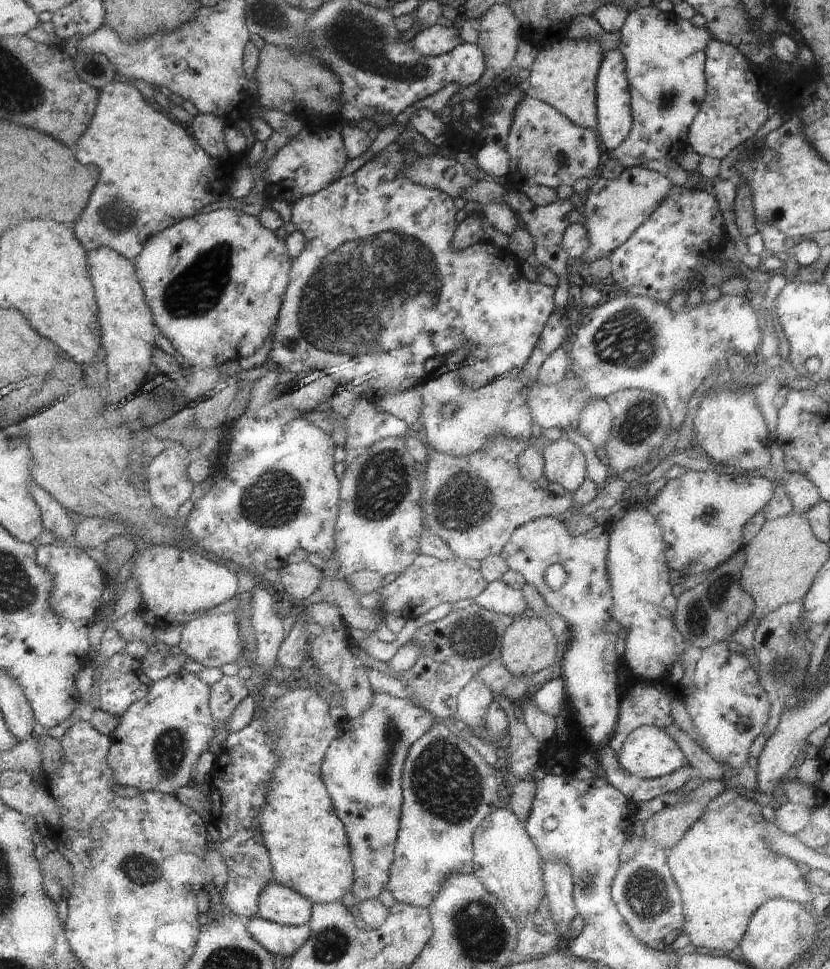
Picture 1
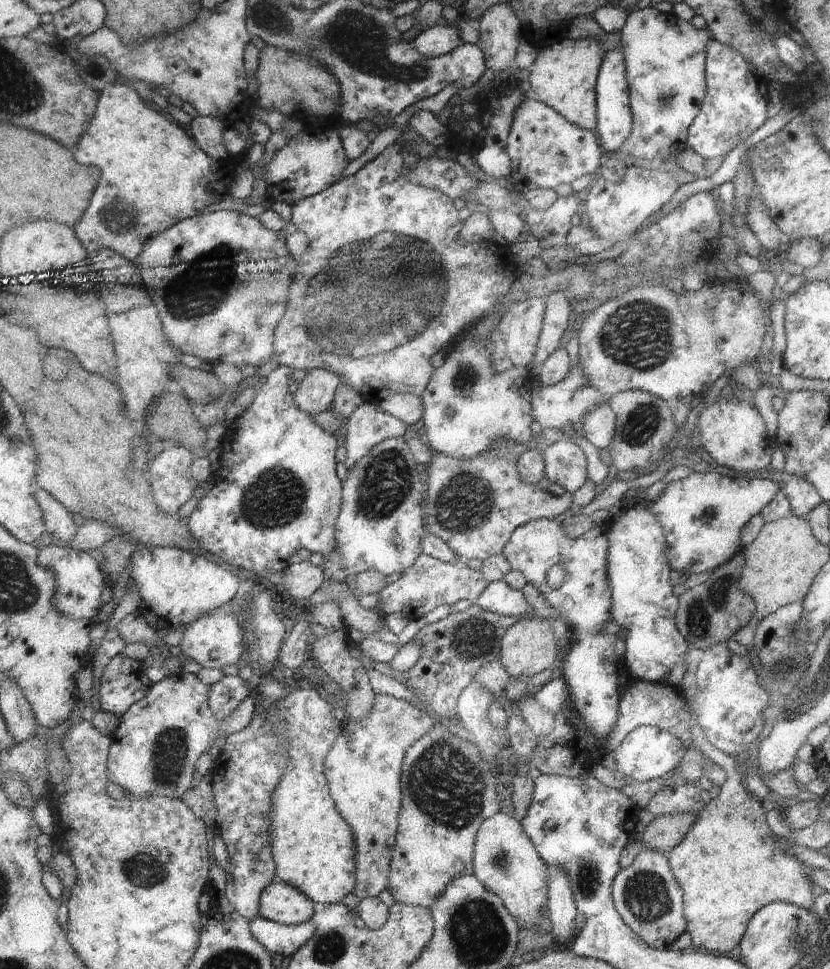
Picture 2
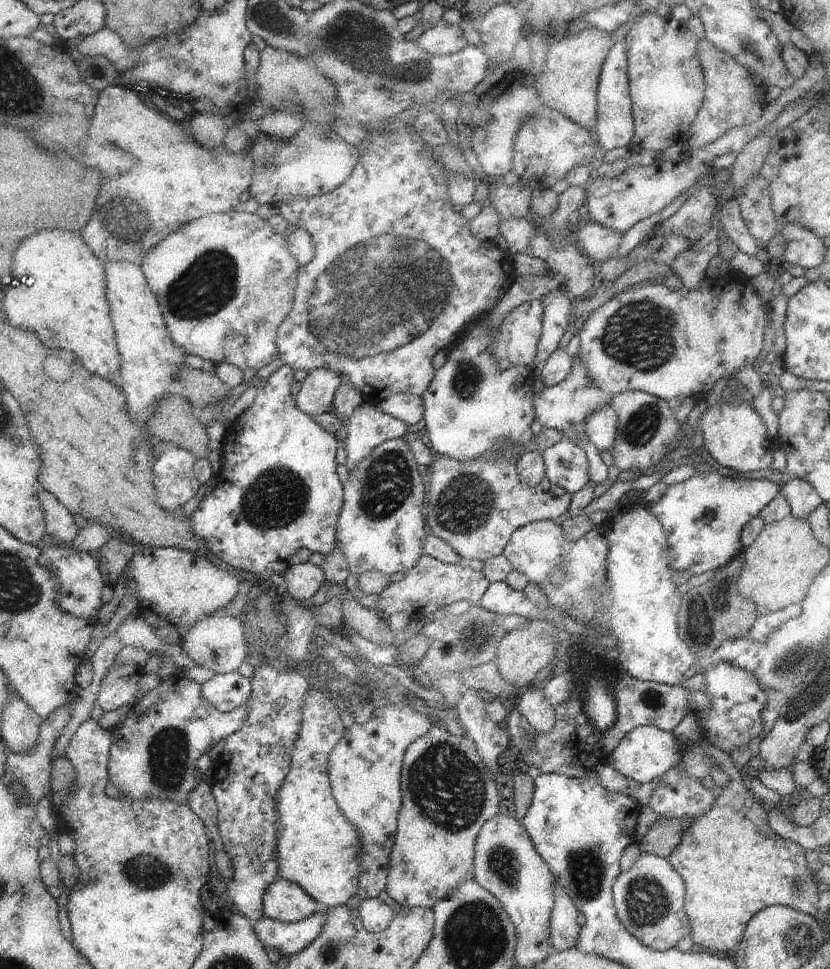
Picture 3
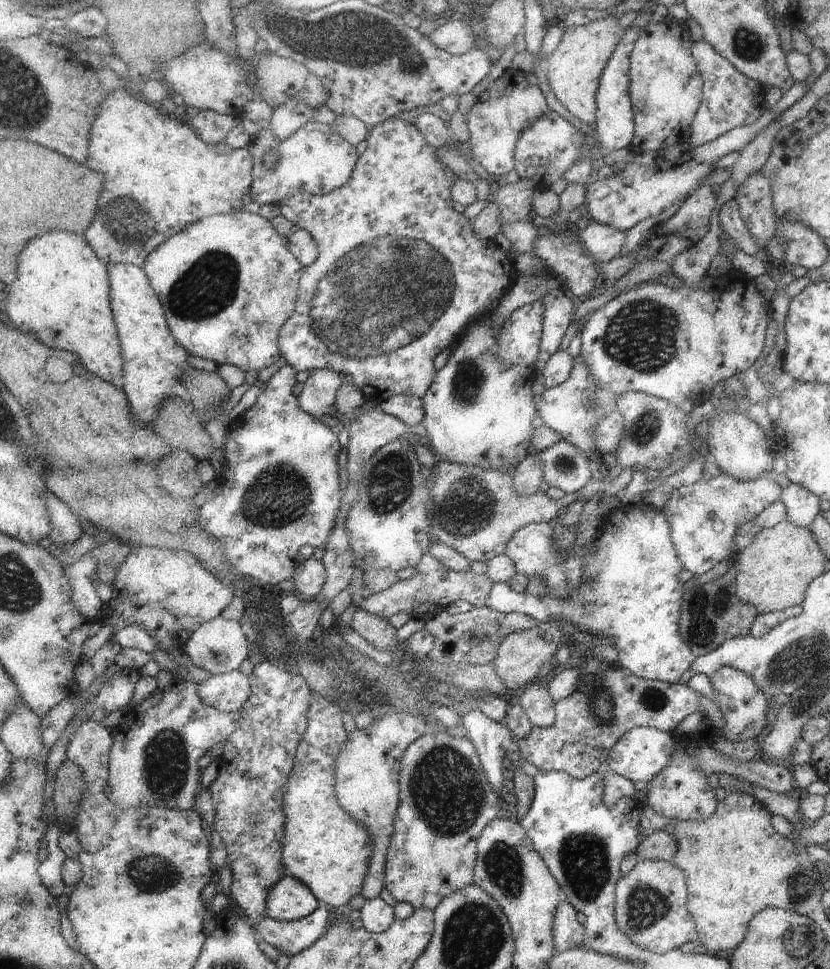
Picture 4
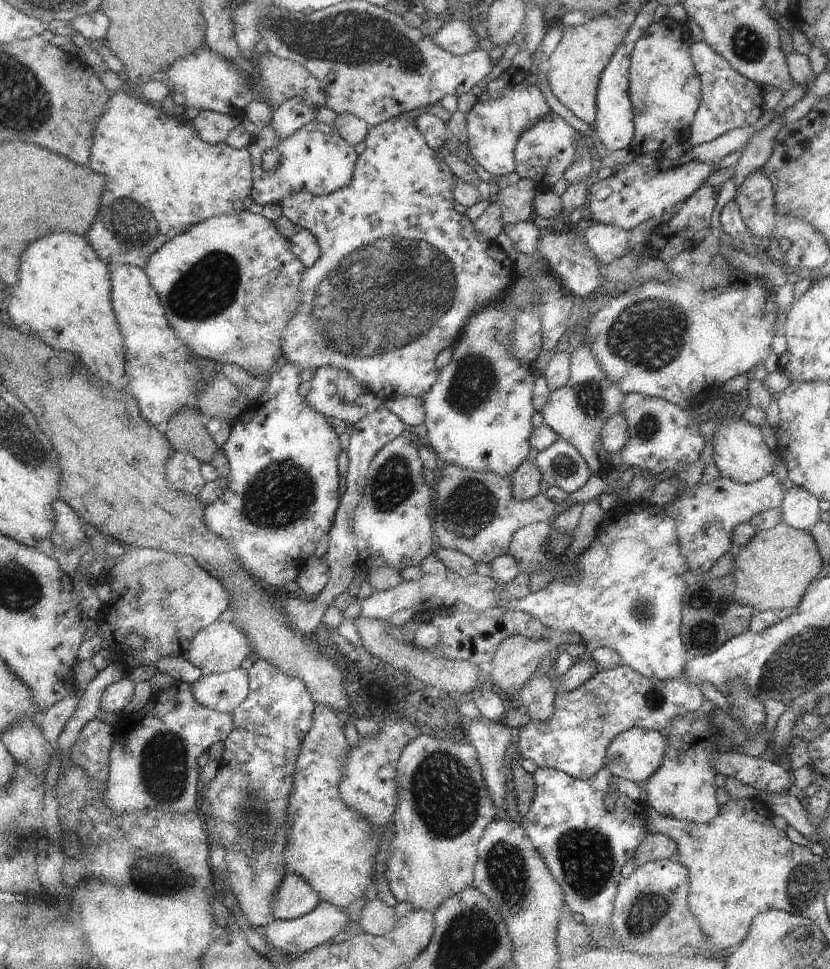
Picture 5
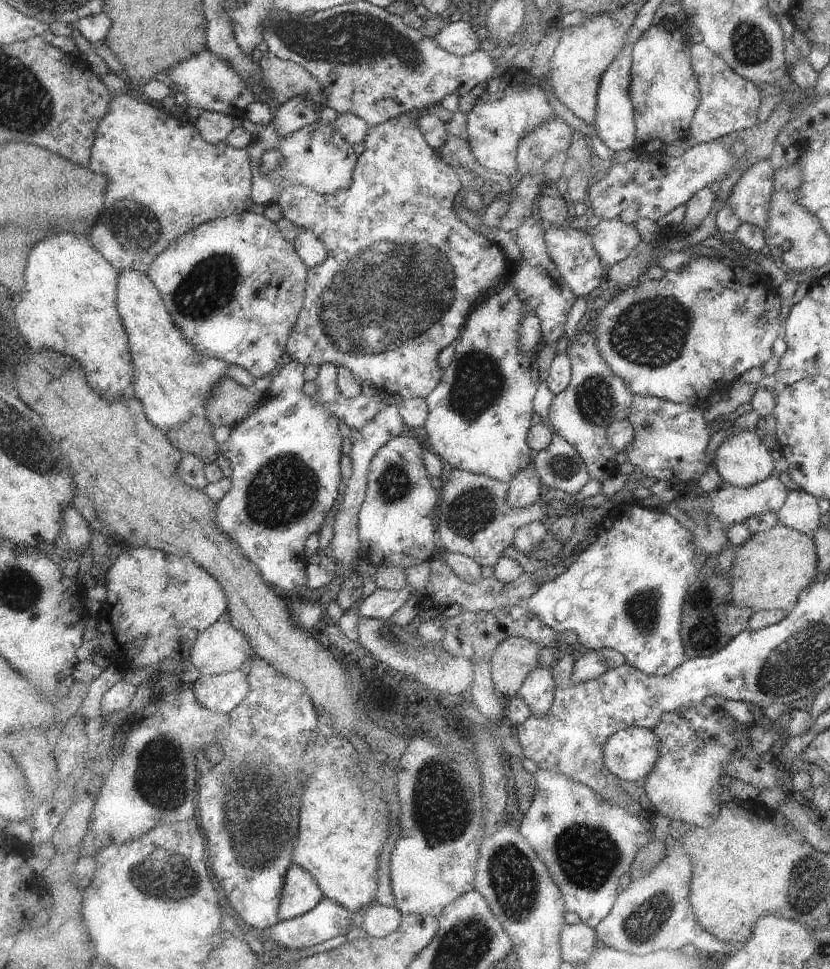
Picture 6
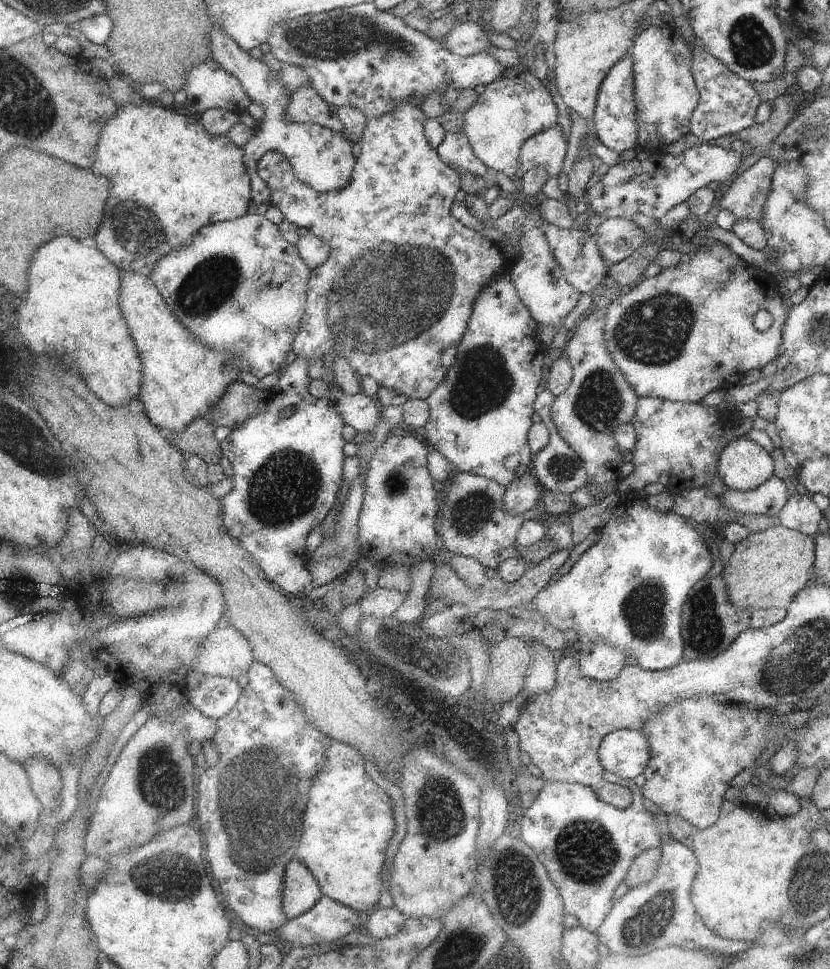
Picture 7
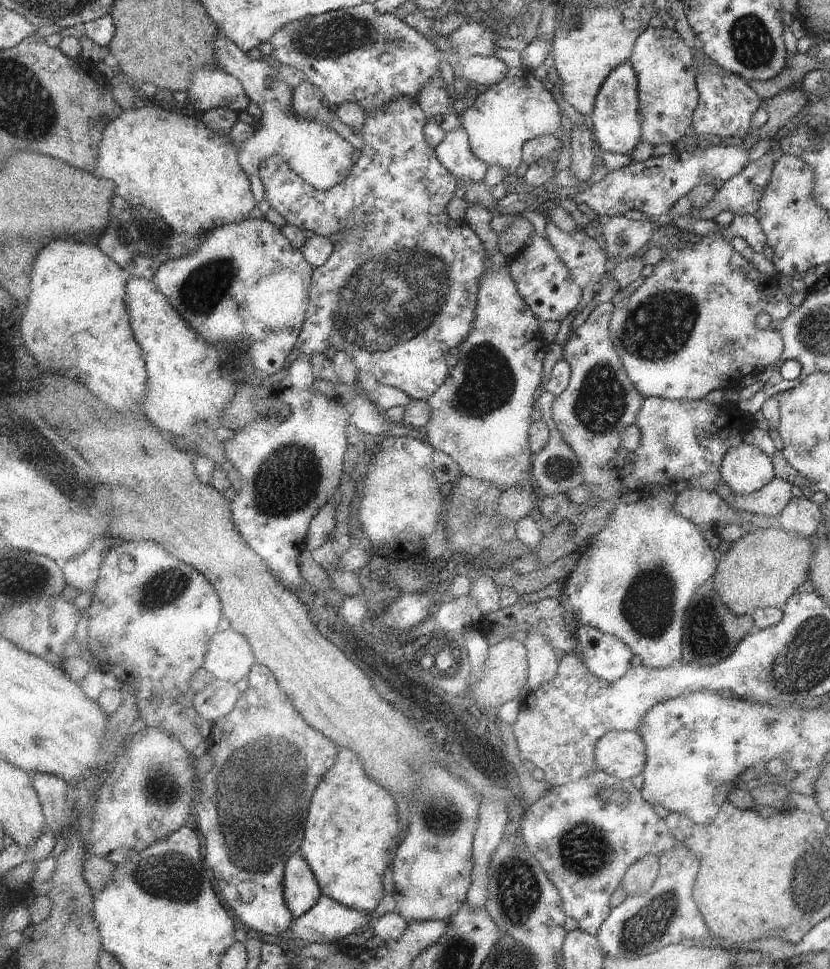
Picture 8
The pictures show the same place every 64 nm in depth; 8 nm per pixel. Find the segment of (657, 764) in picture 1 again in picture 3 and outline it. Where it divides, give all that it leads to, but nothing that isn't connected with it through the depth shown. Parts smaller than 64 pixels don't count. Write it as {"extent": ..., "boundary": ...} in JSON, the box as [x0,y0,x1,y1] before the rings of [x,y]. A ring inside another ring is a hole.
{"extent":[611,725,688,783],"boundary":[[[653,725],[637,727],[613,750],[611,766],[625,777],[638,783],[652,783],[657,778],[665,776],[673,766],[682,761],[682,753],[688,744],[675,737],[672,732],[661,730]]]}

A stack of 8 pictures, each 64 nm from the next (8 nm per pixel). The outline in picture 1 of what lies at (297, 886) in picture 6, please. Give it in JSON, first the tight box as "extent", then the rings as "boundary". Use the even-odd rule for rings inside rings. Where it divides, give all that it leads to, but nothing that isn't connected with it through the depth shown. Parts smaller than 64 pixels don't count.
{"extent":[258,882,313,926],"boundary":[[[273,882],[261,893],[258,916],[283,926],[307,925],[313,918],[313,902],[297,890]]]}

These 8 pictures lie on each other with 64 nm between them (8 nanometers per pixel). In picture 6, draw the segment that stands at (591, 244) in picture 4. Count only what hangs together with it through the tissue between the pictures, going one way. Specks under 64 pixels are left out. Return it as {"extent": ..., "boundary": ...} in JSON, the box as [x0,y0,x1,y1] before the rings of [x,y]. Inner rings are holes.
{"extent":[590,219,641,266],"boundary":[[[600,219],[590,233],[603,264],[611,266],[623,262],[641,244],[635,225],[619,219]]]}

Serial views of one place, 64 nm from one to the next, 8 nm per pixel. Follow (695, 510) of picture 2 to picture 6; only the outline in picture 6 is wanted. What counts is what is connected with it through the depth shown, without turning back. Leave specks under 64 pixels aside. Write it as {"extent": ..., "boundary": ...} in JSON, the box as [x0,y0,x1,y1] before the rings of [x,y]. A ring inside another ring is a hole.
{"extent":[683,475,787,560],"boundary":[[[773,475],[765,478],[763,482],[757,482],[749,488],[735,488],[727,482],[721,481],[717,490],[705,493],[705,502],[699,502],[699,510],[691,519],[683,518],[688,528],[693,532],[693,544],[697,546],[699,560],[707,560],[717,556],[723,548],[727,548],[728,537],[725,530],[733,524],[743,523],[745,518],[768,512],[778,512],[785,502],[787,490],[779,479]]]}

